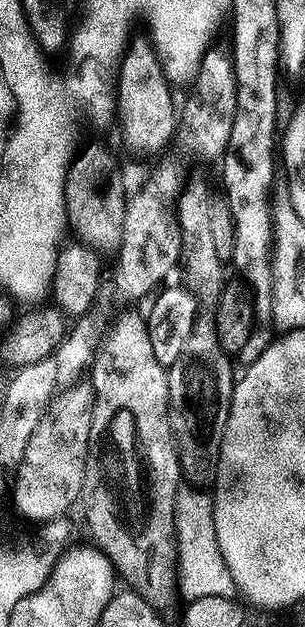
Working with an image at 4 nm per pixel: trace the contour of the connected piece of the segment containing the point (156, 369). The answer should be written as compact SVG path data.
M137 312L118 314L117 321L110 326L109 332L107 328L100 341L92 368L91 424L101 428L101 424L113 416L113 408L133 408L133 416L137 416L137 428L141 428L140 455L147 465L147 478L153 482L153 520L149 520L149 528L145 528L141 536L121 536L121 532L113 532L113 536L109 536L109 562L114 573L120 579L122 576L132 591L138 592L148 604L163 610L175 596L177 535L174 504L177 491L183 486L183 477L169 429L167 368L157 362L151 350L149 326L142 313L141 316Z

